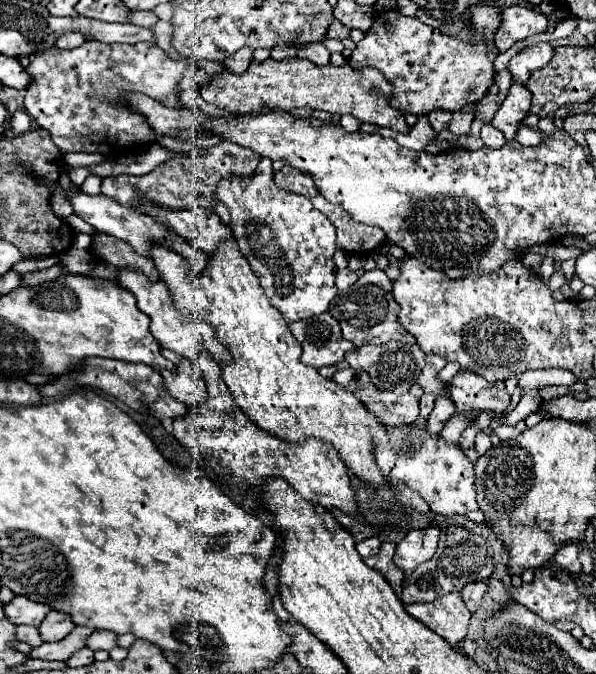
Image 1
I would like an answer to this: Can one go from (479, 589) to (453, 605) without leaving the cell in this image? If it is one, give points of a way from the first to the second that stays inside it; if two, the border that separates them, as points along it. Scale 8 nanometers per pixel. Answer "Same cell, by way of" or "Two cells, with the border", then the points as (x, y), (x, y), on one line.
Two cells, with the border (461, 592), (461, 598), (464, 600), (465, 606), (468, 608), (468, 611), (470, 611), (470, 613), (473, 614)

